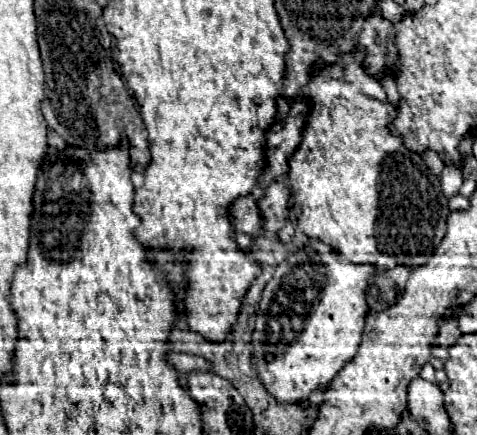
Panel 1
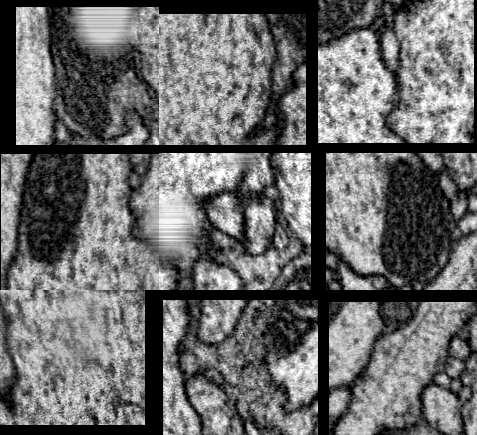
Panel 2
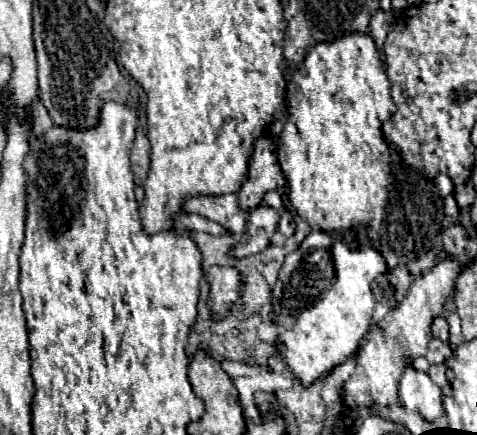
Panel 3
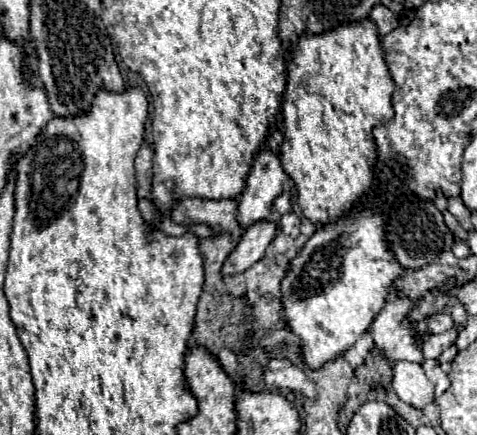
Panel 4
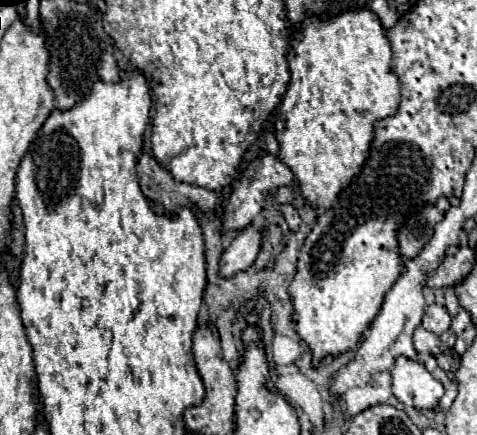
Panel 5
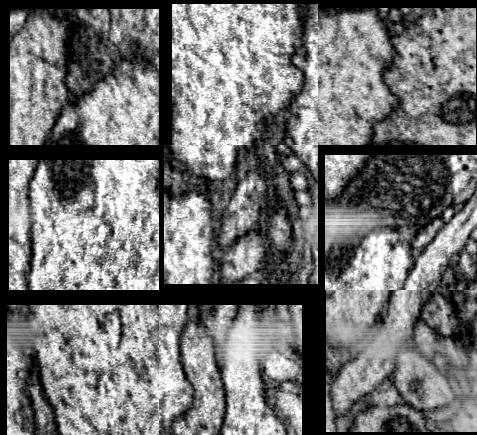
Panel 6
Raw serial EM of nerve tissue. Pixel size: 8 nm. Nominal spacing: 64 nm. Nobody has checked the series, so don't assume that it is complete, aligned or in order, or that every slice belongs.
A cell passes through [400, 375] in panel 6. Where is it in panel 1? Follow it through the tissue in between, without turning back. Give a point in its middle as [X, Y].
[426, 402]

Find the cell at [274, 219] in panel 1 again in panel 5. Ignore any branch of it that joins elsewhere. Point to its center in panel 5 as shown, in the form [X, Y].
[242, 252]

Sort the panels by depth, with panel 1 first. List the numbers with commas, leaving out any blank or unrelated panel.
1, 2, 3, 4, 5, 6

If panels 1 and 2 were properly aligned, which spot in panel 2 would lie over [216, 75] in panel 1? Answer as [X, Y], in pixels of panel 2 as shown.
[208, 88]

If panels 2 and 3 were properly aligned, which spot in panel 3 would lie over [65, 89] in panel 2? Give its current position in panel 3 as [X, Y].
[51, 85]

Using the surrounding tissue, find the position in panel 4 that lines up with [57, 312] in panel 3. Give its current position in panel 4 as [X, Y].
[44, 313]

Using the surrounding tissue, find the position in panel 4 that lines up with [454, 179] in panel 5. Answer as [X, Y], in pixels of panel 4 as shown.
[447, 186]

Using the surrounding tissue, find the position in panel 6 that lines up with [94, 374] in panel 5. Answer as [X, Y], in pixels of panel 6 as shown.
[100, 387]

